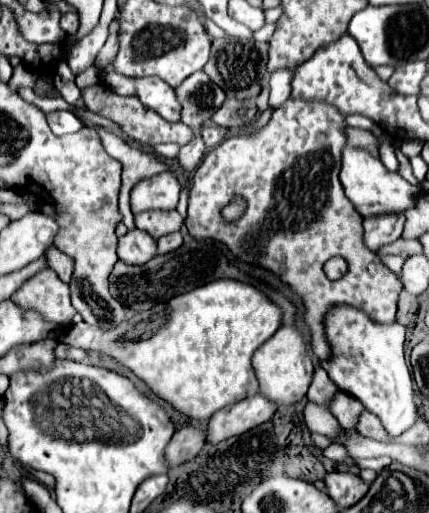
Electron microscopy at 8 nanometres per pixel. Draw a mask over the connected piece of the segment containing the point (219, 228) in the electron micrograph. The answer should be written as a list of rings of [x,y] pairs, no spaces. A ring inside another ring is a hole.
[[[226,99],[212,117],[216,125],[202,129],[206,147],[214,149],[192,177],[188,217],[184,223],[194,239],[220,241],[228,245],[236,261],[268,269],[288,283],[302,299],[312,353],[318,359],[326,359],[330,347],[324,337],[322,317],[328,307],[350,303],[378,323],[392,323],[396,319],[396,301],[402,283],[380,261],[378,253],[364,247],[362,217],[346,199],[340,185],[338,173],[342,167],[342,147],[346,145],[346,137],[340,131],[344,115],[328,103],[288,99],[258,133],[232,135],[224,141],[228,129],[250,125],[258,113],[252,99]],[[234,197],[246,201],[246,211],[234,221],[224,221],[222,209]],[[336,255],[344,257],[350,269],[346,277],[330,281],[322,265]]]

